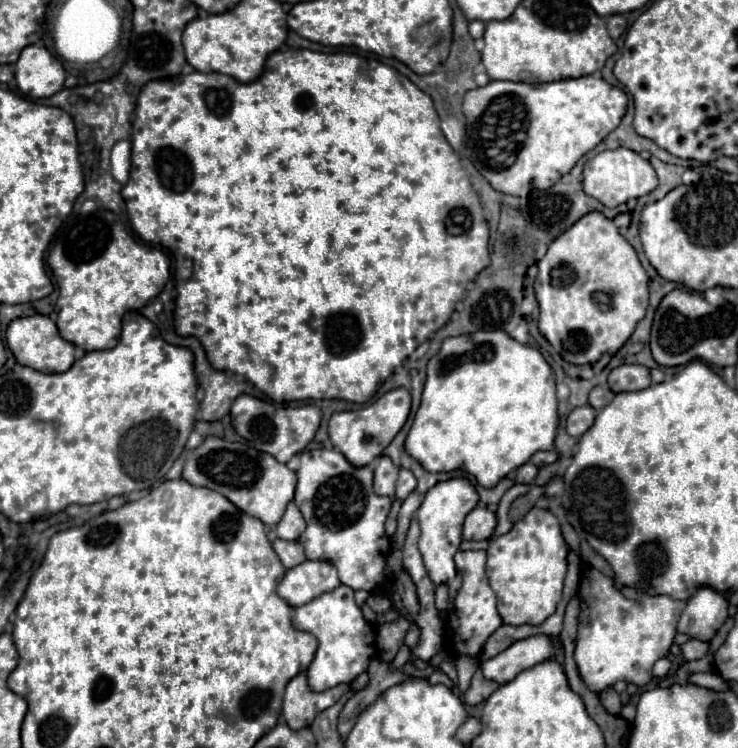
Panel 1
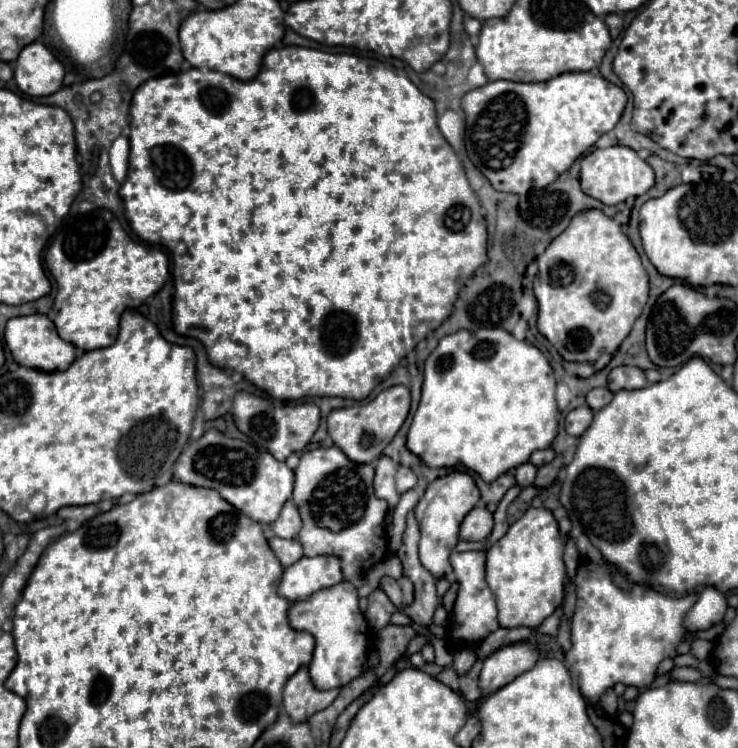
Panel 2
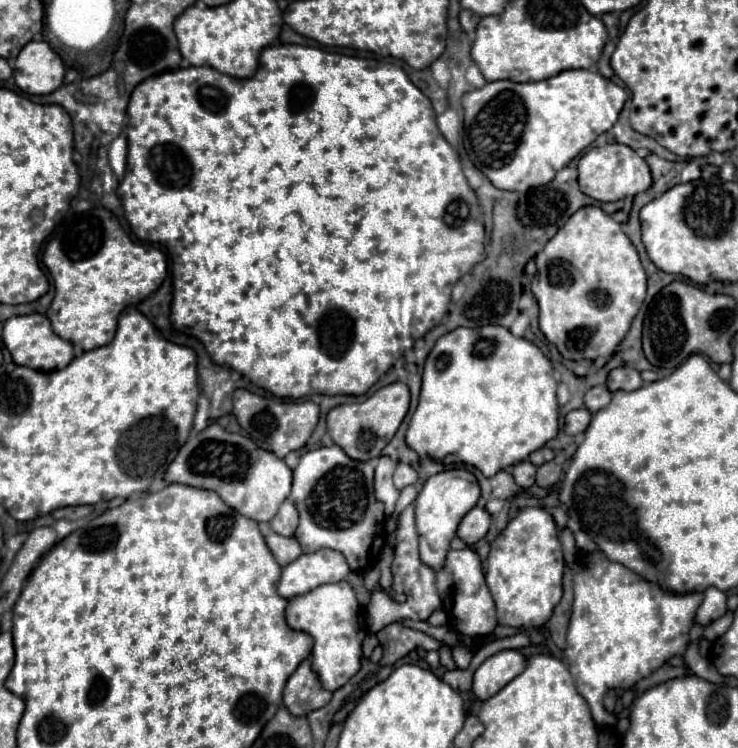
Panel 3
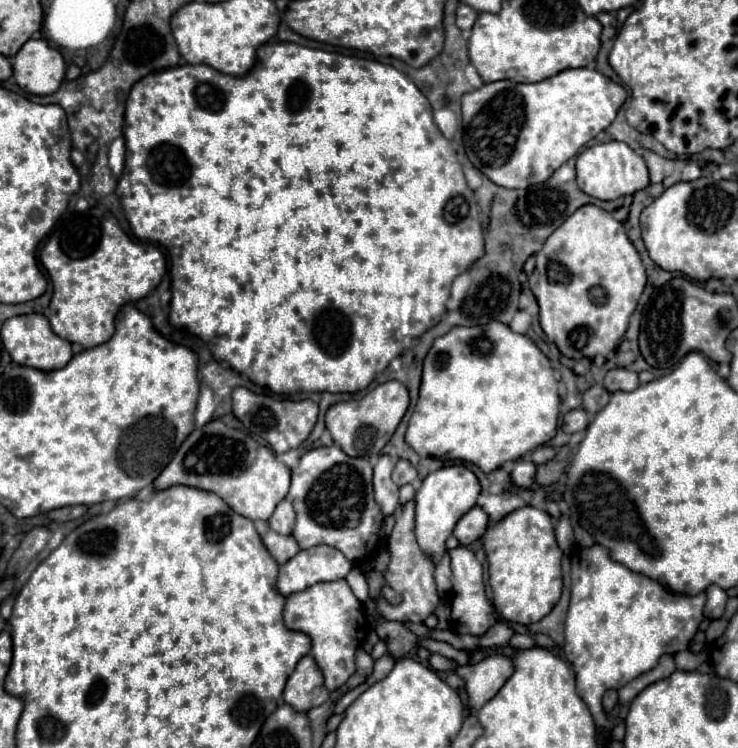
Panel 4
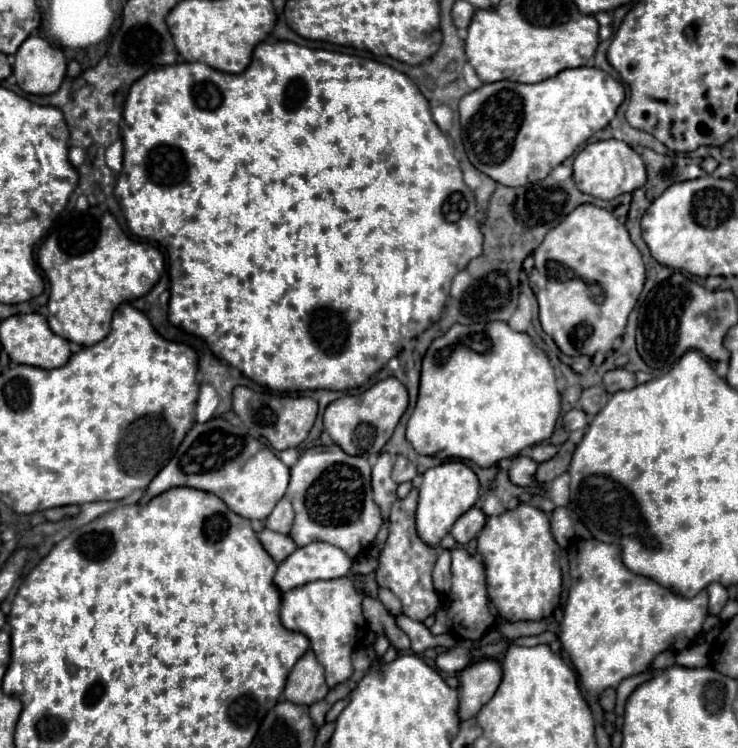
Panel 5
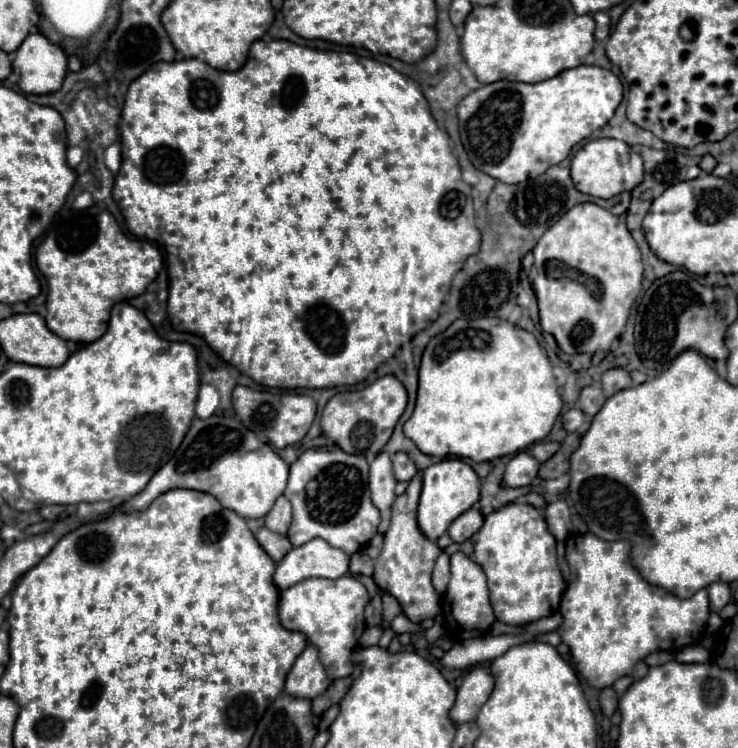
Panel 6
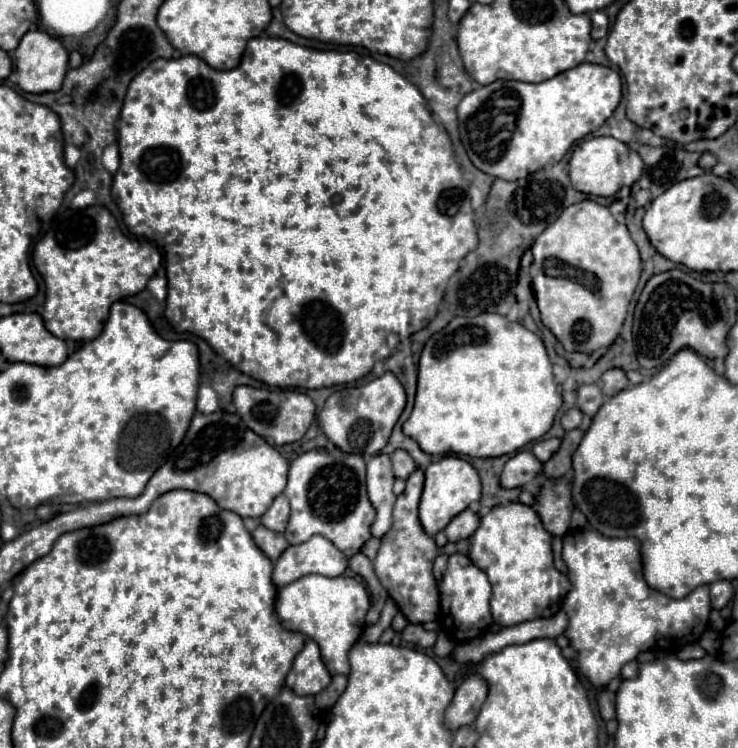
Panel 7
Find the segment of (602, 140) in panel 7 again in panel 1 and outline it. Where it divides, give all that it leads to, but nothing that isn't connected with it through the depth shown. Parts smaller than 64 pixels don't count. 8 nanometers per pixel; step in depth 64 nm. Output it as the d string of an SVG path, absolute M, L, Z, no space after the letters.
M628 148L604 150L584 164L584 192L608 208L626 204L630 198L640 198L658 186L658 176L648 160Z

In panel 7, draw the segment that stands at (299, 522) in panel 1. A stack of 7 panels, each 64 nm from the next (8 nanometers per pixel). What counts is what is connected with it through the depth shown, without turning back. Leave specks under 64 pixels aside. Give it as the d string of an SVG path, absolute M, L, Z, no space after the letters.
M280 494L274 500L274 504L268 508L268 512L262 516L262 524L274 532L284 532L288 518L290 518L290 504L288 504L286 496Z

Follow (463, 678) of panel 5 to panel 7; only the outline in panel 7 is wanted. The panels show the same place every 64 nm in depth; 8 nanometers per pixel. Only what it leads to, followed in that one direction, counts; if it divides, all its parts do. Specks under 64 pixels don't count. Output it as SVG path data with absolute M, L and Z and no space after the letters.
M480 674L468 676L460 688L456 690L456 696L452 704L446 710L446 724L454 732L460 726L472 724L488 696L488 682Z

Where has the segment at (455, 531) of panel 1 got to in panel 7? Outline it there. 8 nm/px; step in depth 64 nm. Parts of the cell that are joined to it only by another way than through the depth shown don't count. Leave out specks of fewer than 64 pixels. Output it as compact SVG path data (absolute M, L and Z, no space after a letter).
M444 456L438 462L432 462L426 468L426 482L420 500L420 524L428 536L436 536L442 532L452 518L456 518L462 510L466 510L472 502L480 500L480 476L470 466L470 462L458 456Z

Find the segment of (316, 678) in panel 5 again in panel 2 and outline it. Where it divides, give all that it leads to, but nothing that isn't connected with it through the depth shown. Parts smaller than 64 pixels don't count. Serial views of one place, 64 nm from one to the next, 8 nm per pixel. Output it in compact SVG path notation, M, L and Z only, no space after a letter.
M300 668L284 688L284 710L294 724L300 724L310 720L318 710L322 710L324 700L326 706L330 706L330 702L334 702L338 694L340 688L316 690L310 682L308 668Z

